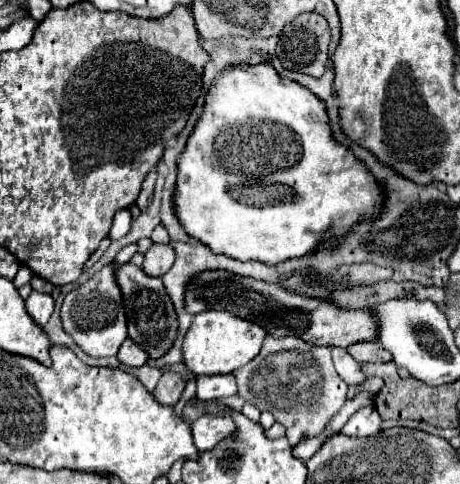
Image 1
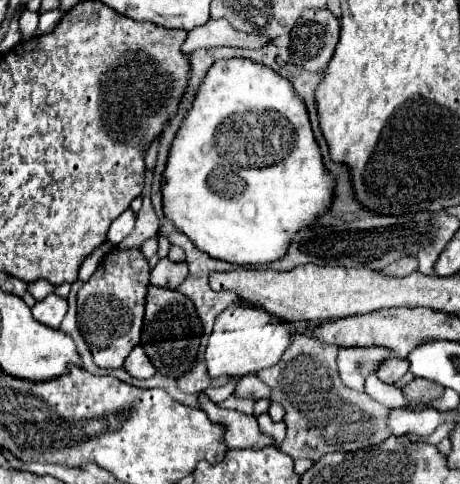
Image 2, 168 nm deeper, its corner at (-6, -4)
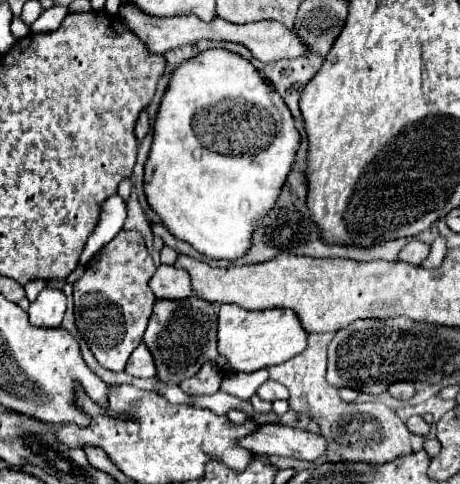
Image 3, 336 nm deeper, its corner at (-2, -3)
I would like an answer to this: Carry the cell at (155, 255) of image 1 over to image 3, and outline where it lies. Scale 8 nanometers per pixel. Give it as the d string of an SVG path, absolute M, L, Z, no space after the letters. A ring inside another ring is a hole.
M162 264L152 276L150 288L162 300L184 300L192 296L188 272L178 270L174 266L166 266L166 264Z

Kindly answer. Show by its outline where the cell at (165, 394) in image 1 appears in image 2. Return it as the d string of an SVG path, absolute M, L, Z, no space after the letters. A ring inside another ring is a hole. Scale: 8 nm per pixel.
M202 361L202 363L194 365L188 373L184 373L184 377L178 377L176 385L184 393L202 393L208 387L220 387L220 385L226 385L228 381L230 381L230 377L226 377L226 375L210 379L206 373L206 365Z

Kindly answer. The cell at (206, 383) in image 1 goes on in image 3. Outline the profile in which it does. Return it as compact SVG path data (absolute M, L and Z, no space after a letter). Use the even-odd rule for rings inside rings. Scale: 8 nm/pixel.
M274 380L264 382L264 384L258 388L256 394L258 394L262 400L270 400L270 402L274 402L274 400L288 400L288 396L290 396L288 388L284 388L280 382L274 382Z

